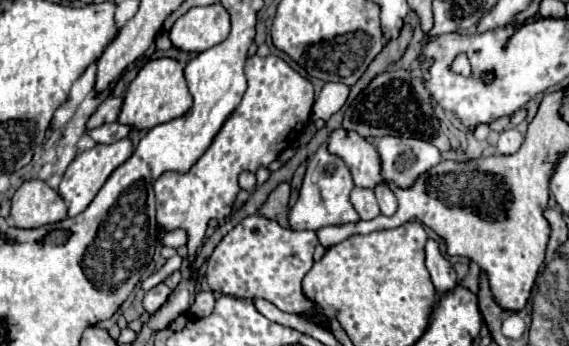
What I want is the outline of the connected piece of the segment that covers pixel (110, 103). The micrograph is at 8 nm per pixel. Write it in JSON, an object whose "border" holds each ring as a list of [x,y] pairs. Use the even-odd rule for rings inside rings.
{"border":[[[108,96],[108,98],[100,104],[100,108],[96,110],[96,114],[88,120],[88,130],[96,128],[96,126],[102,126],[104,122],[114,122],[114,120],[118,120],[120,106],[122,106],[122,98],[118,98],[118,96]]]}

